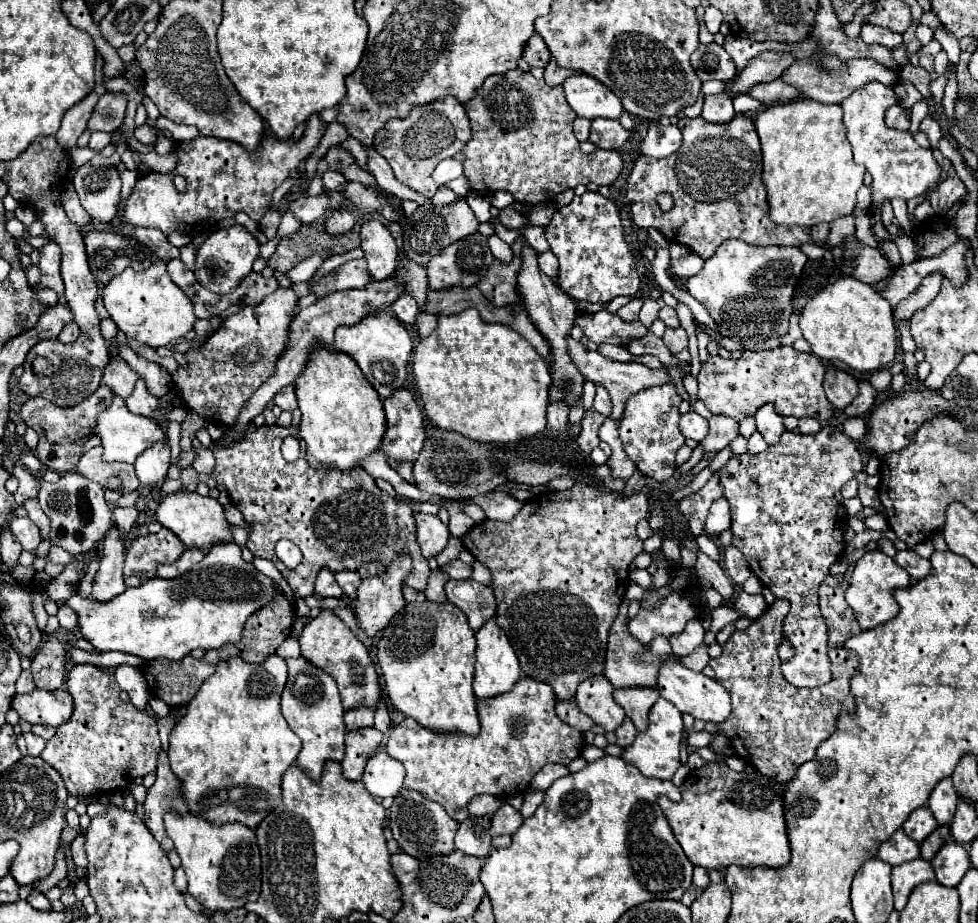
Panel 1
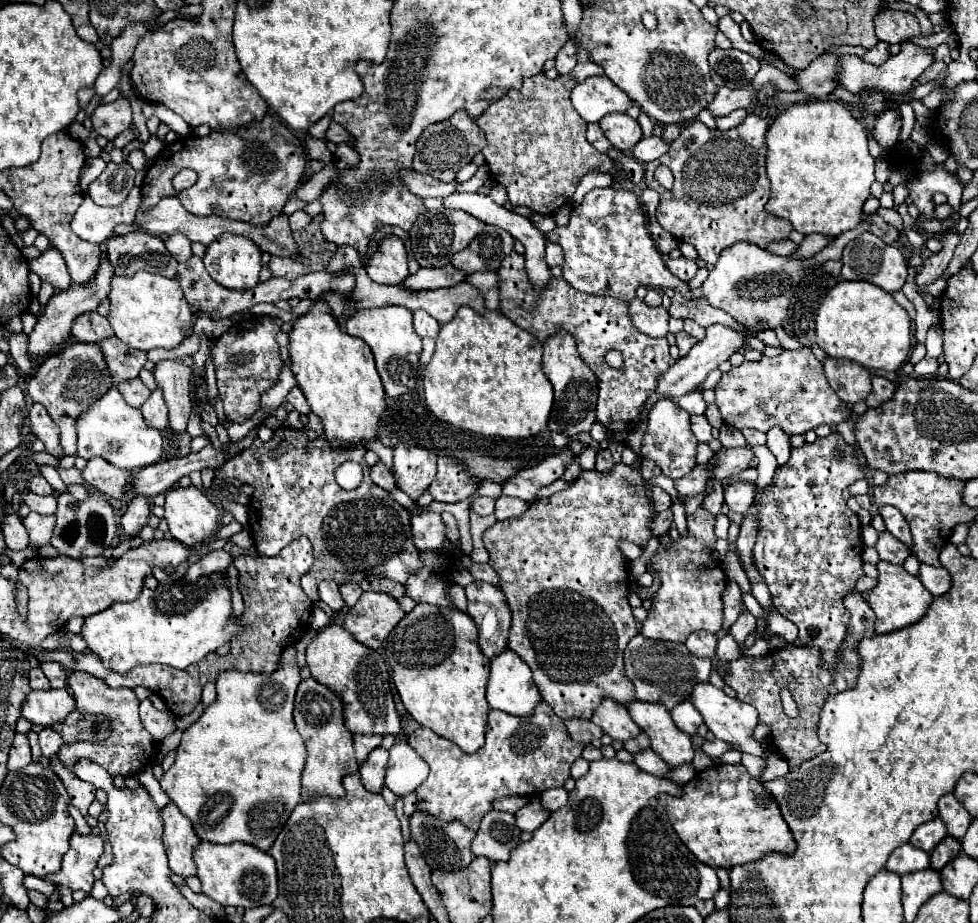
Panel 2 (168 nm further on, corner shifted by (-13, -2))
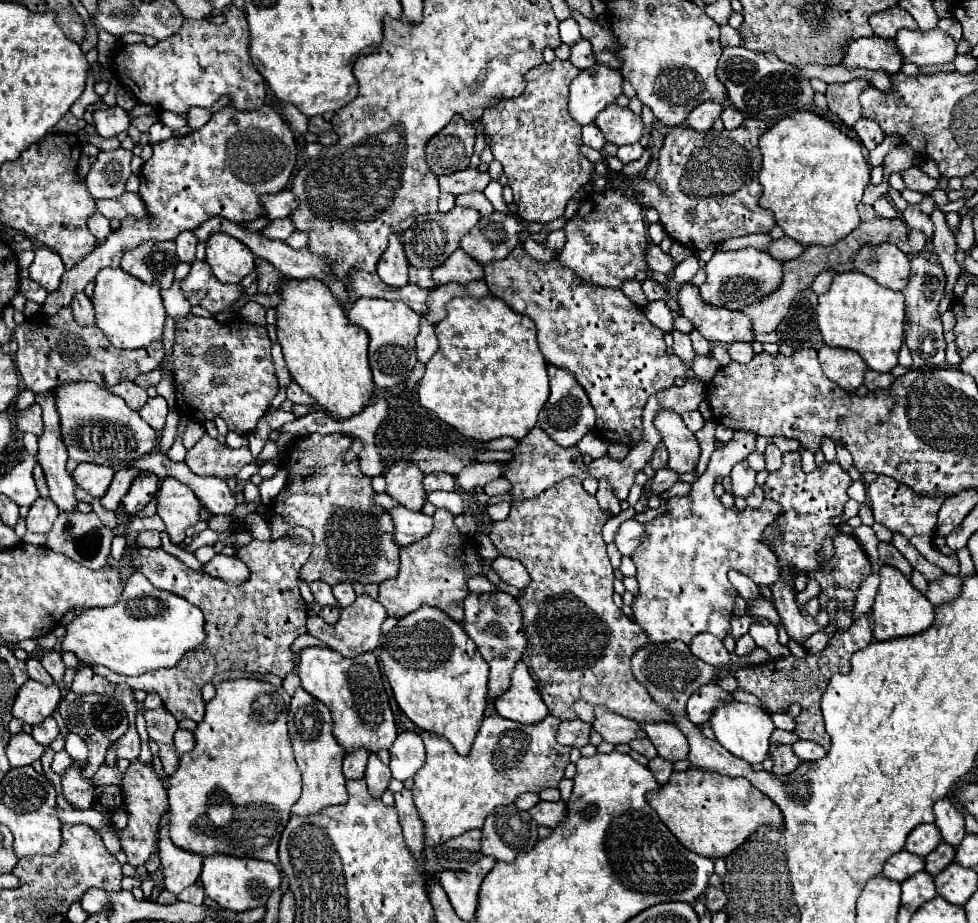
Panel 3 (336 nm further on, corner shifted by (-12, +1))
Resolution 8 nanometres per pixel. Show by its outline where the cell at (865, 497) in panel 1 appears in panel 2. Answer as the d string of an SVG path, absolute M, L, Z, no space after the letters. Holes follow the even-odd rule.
M878 507L878 513L882 515L882 519L886 523L886 529L894 537L898 537L902 543L906 543L908 547L912 547L912 535L910 535L906 519L902 519L902 513L896 507Z

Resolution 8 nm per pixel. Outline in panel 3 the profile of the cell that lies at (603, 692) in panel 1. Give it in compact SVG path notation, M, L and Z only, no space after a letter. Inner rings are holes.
M601 706L595 708L593 728L603 736L605 742L613 742L613 744L645 738L645 732L639 728L637 722L633 722L631 718L625 718L621 714L609 712L607 708L601 708Z

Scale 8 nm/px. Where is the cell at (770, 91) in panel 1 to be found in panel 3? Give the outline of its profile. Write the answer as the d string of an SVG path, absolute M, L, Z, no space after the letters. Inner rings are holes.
M871 36L871 38L859 38L855 40L843 62L845 66L861 66L869 70L881 70L881 68L901 68L901 52L897 50L895 40L885 40L881 36Z

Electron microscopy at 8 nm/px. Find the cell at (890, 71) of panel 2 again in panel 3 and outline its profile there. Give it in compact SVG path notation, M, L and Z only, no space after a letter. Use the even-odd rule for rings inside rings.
M933 28L929 32L901 30L895 40L905 62L913 62L917 66L947 64L957 56L957 42L941 28Z

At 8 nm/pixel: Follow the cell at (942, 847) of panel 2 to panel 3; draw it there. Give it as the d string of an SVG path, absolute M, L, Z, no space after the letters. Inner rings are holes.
M941 842L937 846L937 850L933 850L927 858L925 858L925 870L931 874L931 876L937 876L937 872L945 870L955 858L955 848L949 846L947 842Z

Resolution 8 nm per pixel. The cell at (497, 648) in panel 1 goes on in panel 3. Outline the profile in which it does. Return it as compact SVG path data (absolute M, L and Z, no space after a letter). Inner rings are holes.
M517 662L511 674L511 682L511 688L495 700L497 714L521 724L541 722L549 712L545 702L541 700L535 680L529 676L523 662Z

